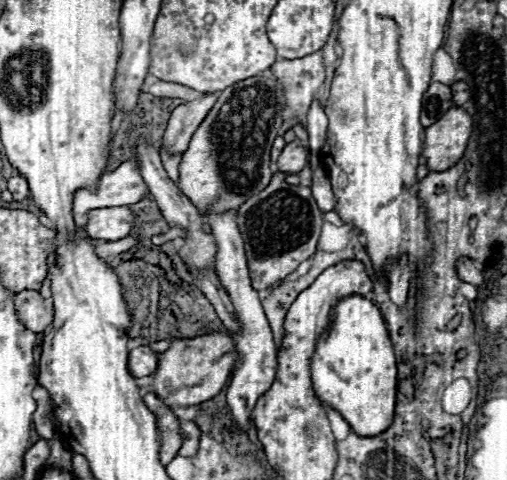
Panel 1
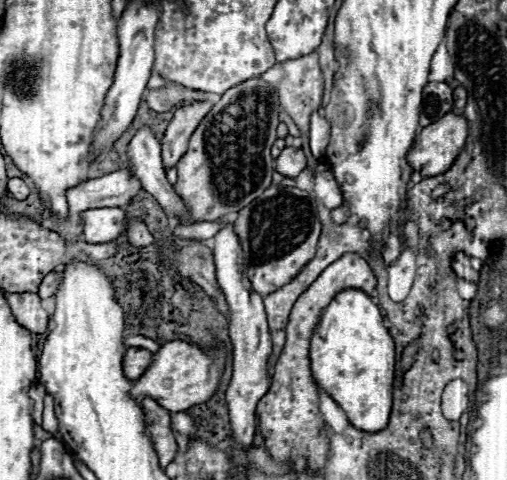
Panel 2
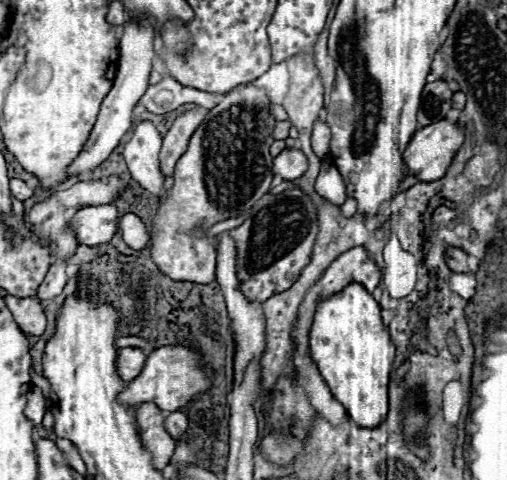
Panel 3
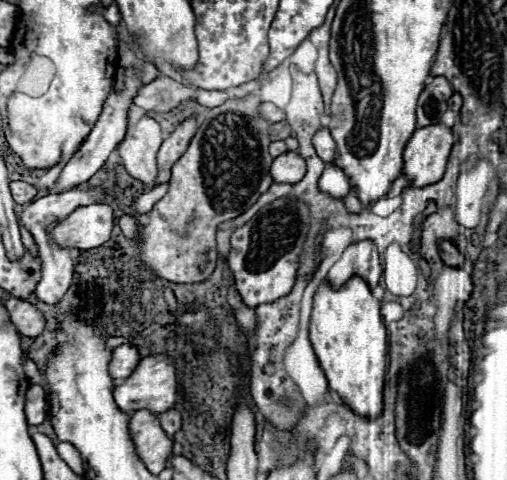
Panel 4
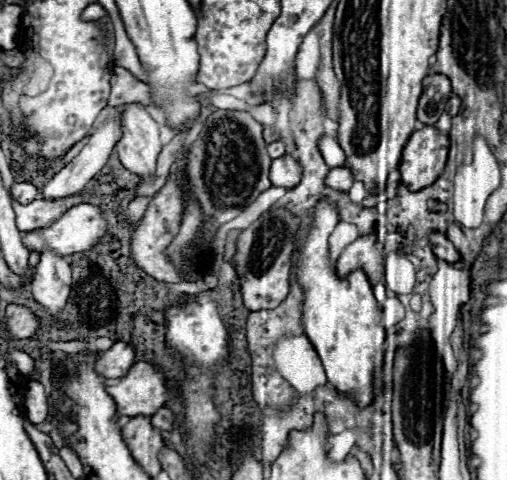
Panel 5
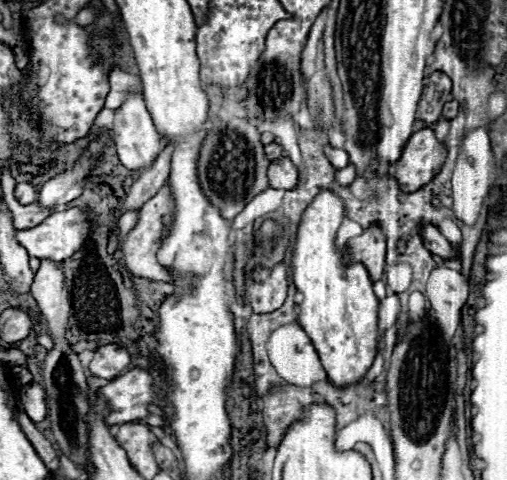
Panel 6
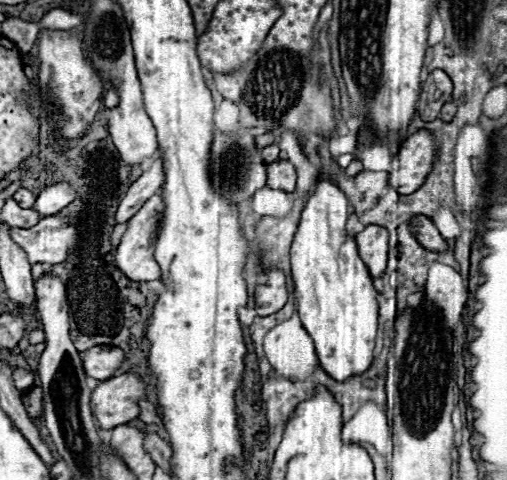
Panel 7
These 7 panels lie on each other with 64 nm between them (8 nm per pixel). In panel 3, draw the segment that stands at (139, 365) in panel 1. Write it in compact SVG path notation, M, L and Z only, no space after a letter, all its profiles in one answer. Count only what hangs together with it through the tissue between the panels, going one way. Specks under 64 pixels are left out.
M120 348L118 350L118 360L116 360L118 376L124 382L130 382L132 378L136 378L140 374L144 362L146 362L146 356L142 354L140 348Z

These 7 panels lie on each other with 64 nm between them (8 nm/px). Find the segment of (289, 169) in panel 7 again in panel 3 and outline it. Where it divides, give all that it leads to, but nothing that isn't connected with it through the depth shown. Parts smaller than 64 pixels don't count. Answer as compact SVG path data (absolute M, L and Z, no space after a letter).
M286 148L282 150L282 154L274 158L272 172L282 180L296 180L306 172L306 168L308 168L306 156L296 148Z

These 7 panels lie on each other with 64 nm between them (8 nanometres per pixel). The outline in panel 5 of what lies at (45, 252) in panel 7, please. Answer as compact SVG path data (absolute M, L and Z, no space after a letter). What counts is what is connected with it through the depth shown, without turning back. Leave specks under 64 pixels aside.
M78 204L72 206L70 210L66 210L56 222L52 222L48 228L40 228L40 230L32 230L32 232L24 232L22 234L22 242L30 252L38 252L42 254L44 250L52 250L58 256L70 256L74 252L84 252L90 250L94 244L98 244L98 240L106 234L106 220L102 216L102 210L98 206L92 204Z

